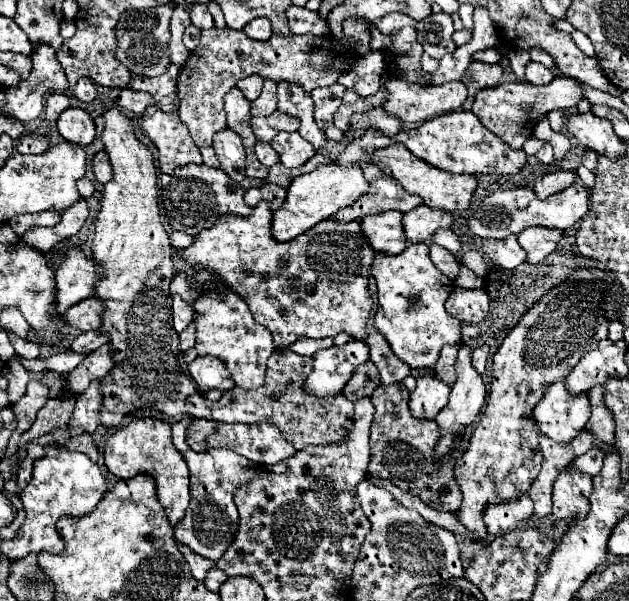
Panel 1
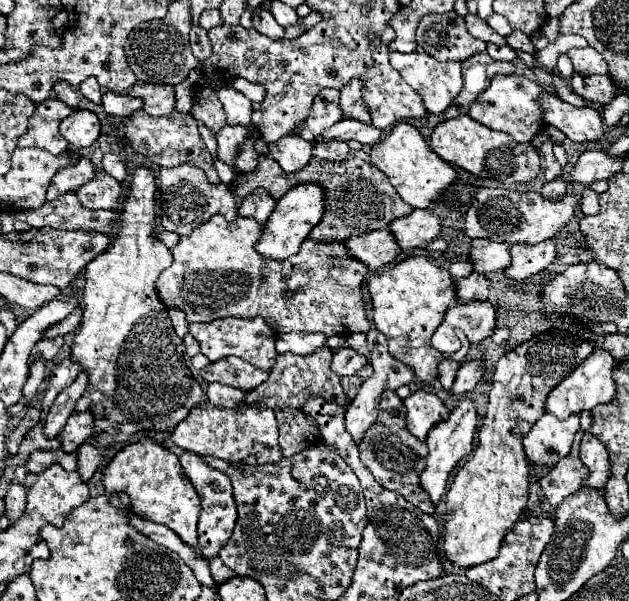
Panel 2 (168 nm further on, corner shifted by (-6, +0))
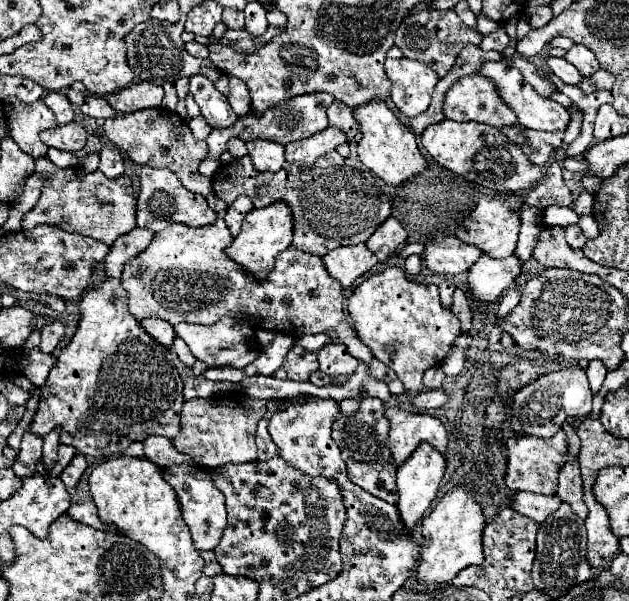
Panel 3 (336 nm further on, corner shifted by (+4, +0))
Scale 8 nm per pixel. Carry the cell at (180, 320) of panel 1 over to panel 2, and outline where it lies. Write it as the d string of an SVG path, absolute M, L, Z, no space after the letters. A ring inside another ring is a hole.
M171 308L171 310L169 310L169 320L171 320L171 324L173 324L173 328L175 328L175 334L177 334L179 338L183 338L183 336L189 332L187 320L185 320L183 312L179 312L179 308Z

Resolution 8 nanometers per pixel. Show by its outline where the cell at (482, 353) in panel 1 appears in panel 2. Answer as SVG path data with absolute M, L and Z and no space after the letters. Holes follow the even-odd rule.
M467 362L457 370L457 378L455 384L451 386L449 394L465 394L471 392L475 388L475 384L481 380L483 376L483 362Z

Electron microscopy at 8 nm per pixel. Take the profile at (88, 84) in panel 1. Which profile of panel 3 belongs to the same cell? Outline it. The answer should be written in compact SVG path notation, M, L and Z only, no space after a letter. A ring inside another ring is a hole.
M75 82L73 86L69 86L69 92L67 92L67 98L71 104L75 106L81 106L85 102L85 96L87 96L87 88L81 84L81 82Z

